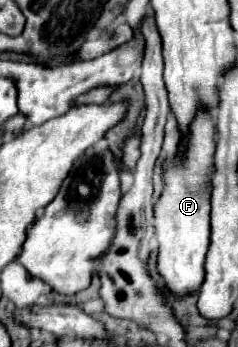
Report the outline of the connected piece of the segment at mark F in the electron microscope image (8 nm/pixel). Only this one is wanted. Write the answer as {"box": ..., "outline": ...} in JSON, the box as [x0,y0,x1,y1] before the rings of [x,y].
{"box":[154,117,214,297],"outline":[[[200,117],[192,131],[192,145],[178,149],[174,161],[166,161],[166,187],[154,207],[158,237],[158,273],[168,293],[176,297],[196,295],[204,281],[204,259],[210,247],[210,175],[214,157],[214,121]]]}

